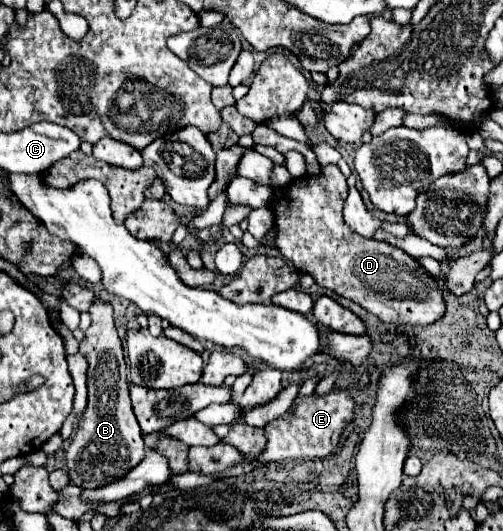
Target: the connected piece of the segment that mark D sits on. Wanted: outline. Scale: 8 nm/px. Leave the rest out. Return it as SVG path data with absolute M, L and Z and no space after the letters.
M324 165L318 175L292 179L286 187L276 189L268 209L274 213L276 245L282 257L298 271L308 271L316 285L358 303L386 323L430 325L438 321L446 311L442 291L416 259L394 245L366 239L346 227L342 203L348 191L338 165Z

